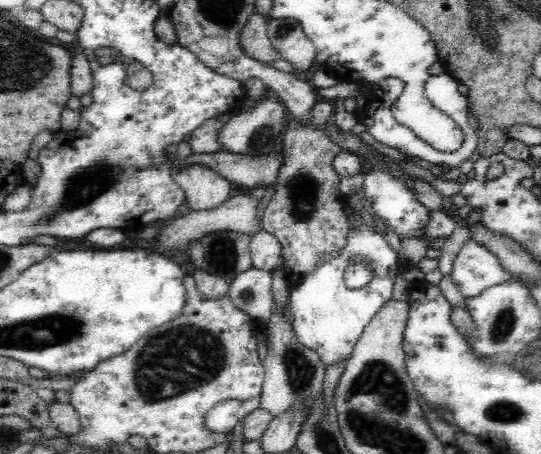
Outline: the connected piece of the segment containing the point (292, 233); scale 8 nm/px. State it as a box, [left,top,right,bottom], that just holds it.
[262,118,349,286]

